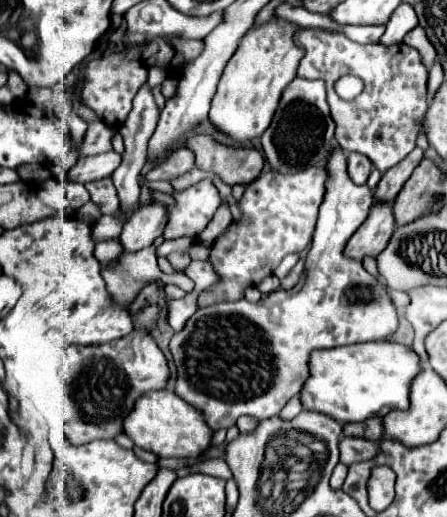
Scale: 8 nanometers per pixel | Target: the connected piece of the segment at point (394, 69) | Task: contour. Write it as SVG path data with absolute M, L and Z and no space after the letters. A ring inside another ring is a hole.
M297 29L295 45L305 51L299 63L299 77L323 79L327 85L327 103L331 105L331 117L337 125L335 139L347 153L357 151L371 159L371 163L385 173L413 149L417 135L423 129L423 117L427 111L427 69L419 59L419 53L407 45L383 45L383 43L357 43L347 35L327 29ZM343 75L357 75L363 79L365 89L353 101L343 101L333 85Z

